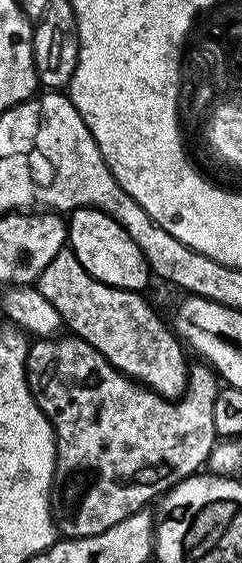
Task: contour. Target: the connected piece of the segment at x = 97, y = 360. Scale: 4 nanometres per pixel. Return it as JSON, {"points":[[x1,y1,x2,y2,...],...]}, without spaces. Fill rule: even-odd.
{"points":[[65,337,38,338,30,345,25,357,25,379,31,388,31,396,35,400,35,404,39,404,43,416,47,416,47,420,53,426,53,435,57,441,57,463,53,473,53,492,51,495,56,529,67,538,86,538,87,536,95,536,99,532,107,532,107,528,119,524,119,520,131,516,136,510,146,509,150,505,148,502,153,497,154,501,165,491,172,490,183,479,198,473,208,463,209,453,213,451,213,447,219,441,219,435,215,428,215,396,219,389,219,379,213,373,213,367,208,364,190,365,189,385,185,387,185,393,176,400,170,400,159,396,155,391,142,386,141,383,134,382,125,374,121,374,103,355,95,352,95,348,91,348,91,344,87,344,82,338]]}

